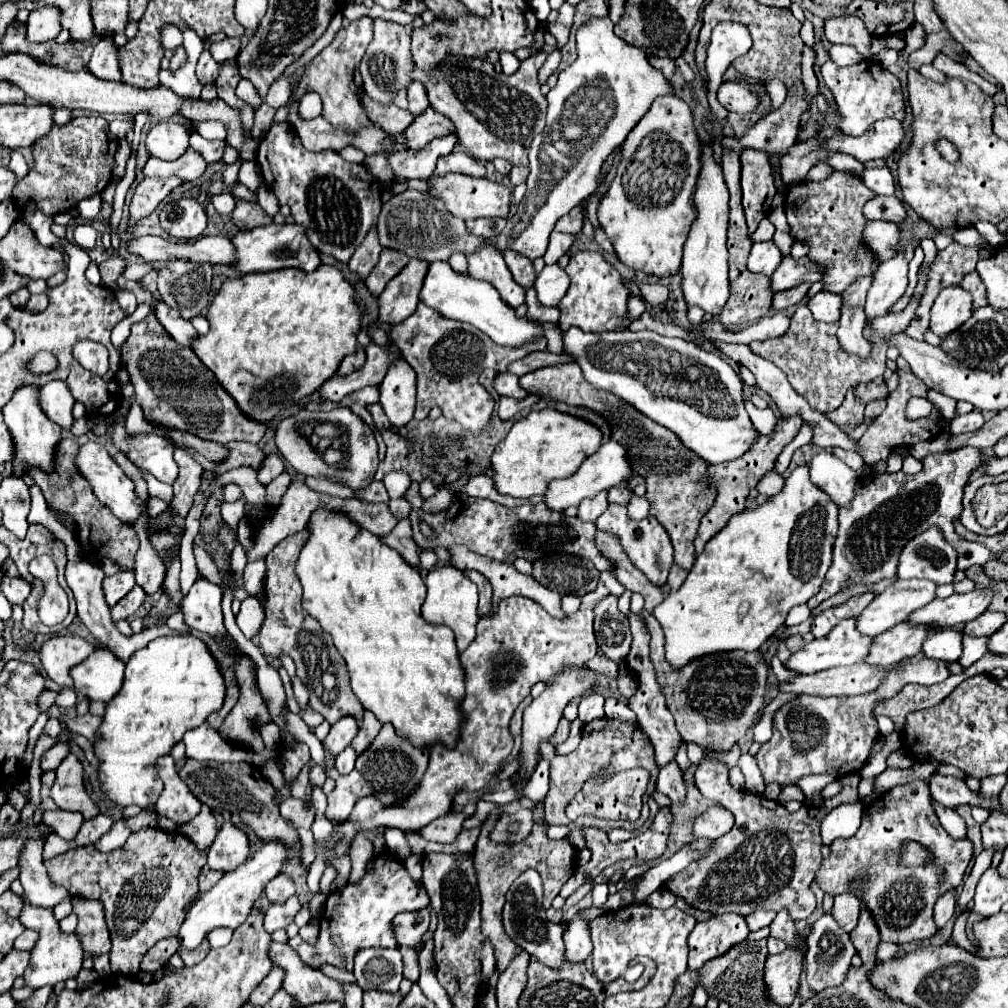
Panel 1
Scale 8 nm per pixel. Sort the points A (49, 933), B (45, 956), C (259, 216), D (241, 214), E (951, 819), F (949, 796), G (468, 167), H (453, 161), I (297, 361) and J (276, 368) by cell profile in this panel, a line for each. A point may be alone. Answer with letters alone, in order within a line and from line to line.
A B
C D
E
F
G H
I J

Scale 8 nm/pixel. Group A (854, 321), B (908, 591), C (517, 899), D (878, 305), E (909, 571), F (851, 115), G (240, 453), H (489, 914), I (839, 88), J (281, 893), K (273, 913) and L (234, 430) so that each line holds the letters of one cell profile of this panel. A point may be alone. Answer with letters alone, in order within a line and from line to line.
A
B
C
D
E
F I
G
H
J
K
L

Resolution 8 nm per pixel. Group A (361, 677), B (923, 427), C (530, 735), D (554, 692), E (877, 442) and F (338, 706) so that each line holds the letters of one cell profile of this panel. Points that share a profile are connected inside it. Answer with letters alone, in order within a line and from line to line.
A
B E
C D
F

